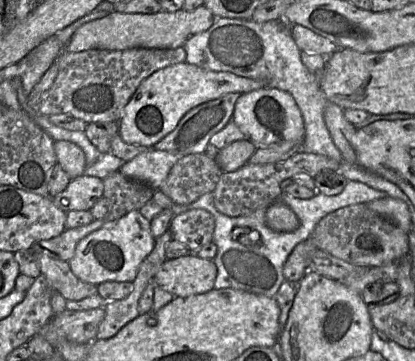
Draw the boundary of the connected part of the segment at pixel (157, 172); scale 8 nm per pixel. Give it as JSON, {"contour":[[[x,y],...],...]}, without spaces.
{"contour":[[[149,148],[125,162],[119,172],[128,178],[150,185],[158,190],[167,178],[171,168],[181,159],[181,156]]]}

